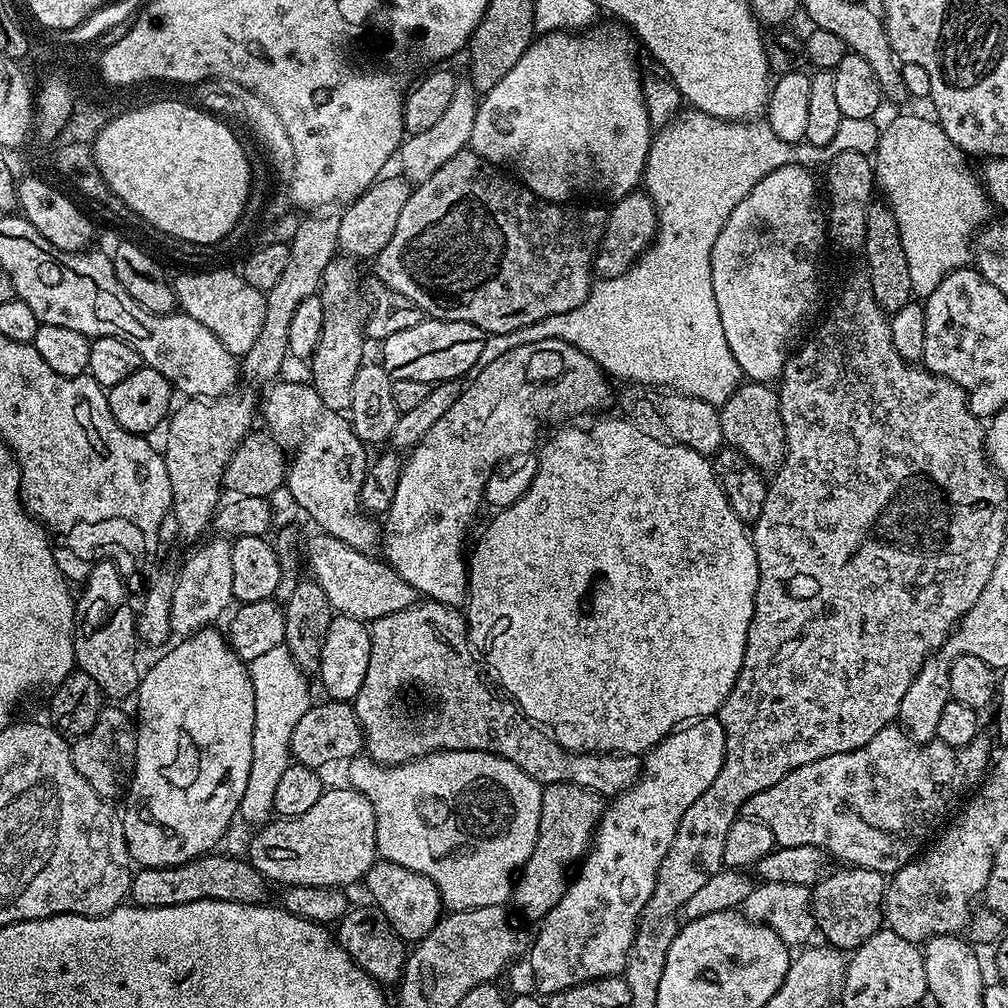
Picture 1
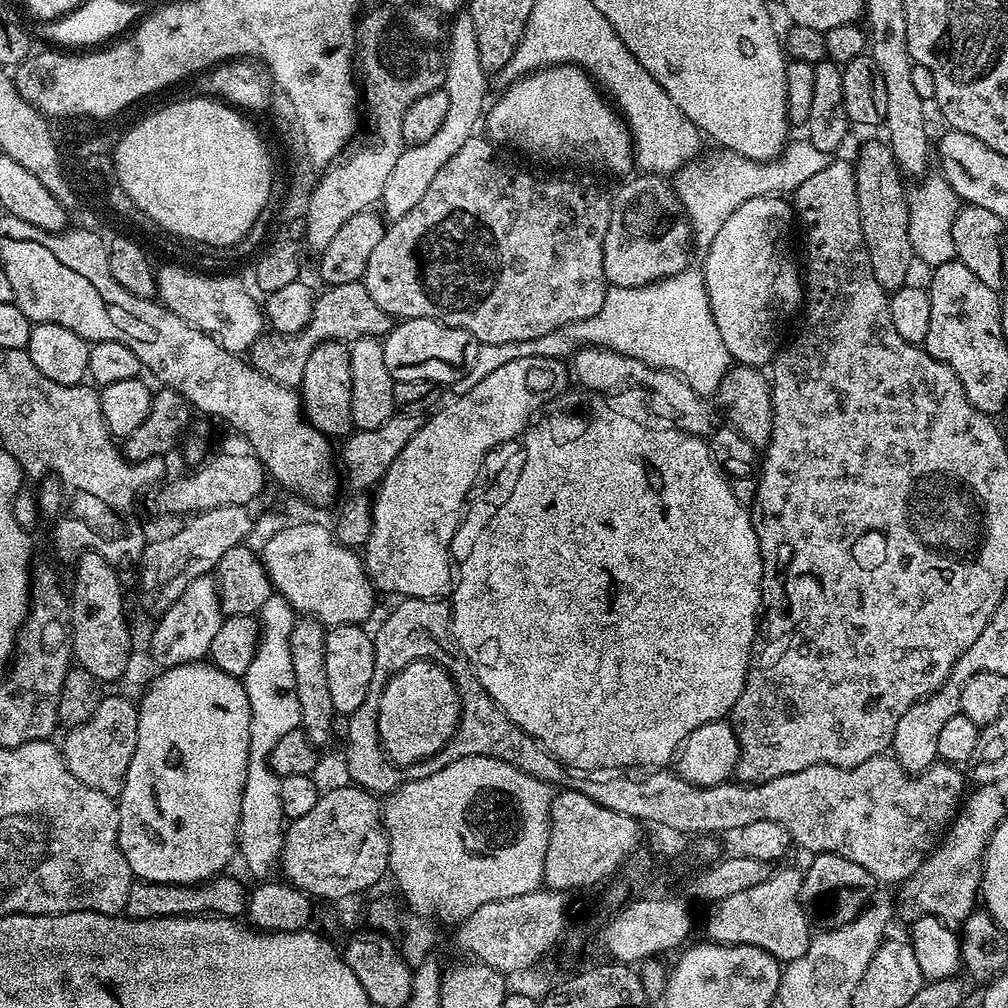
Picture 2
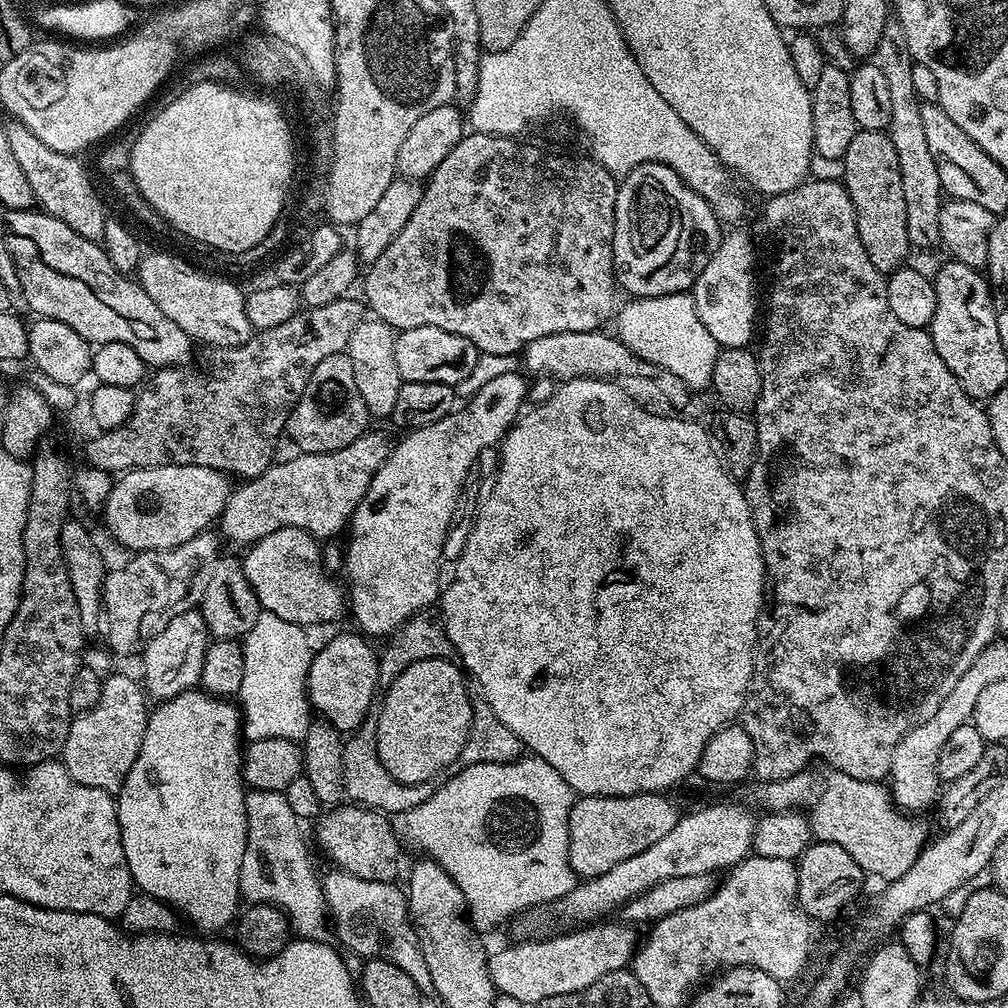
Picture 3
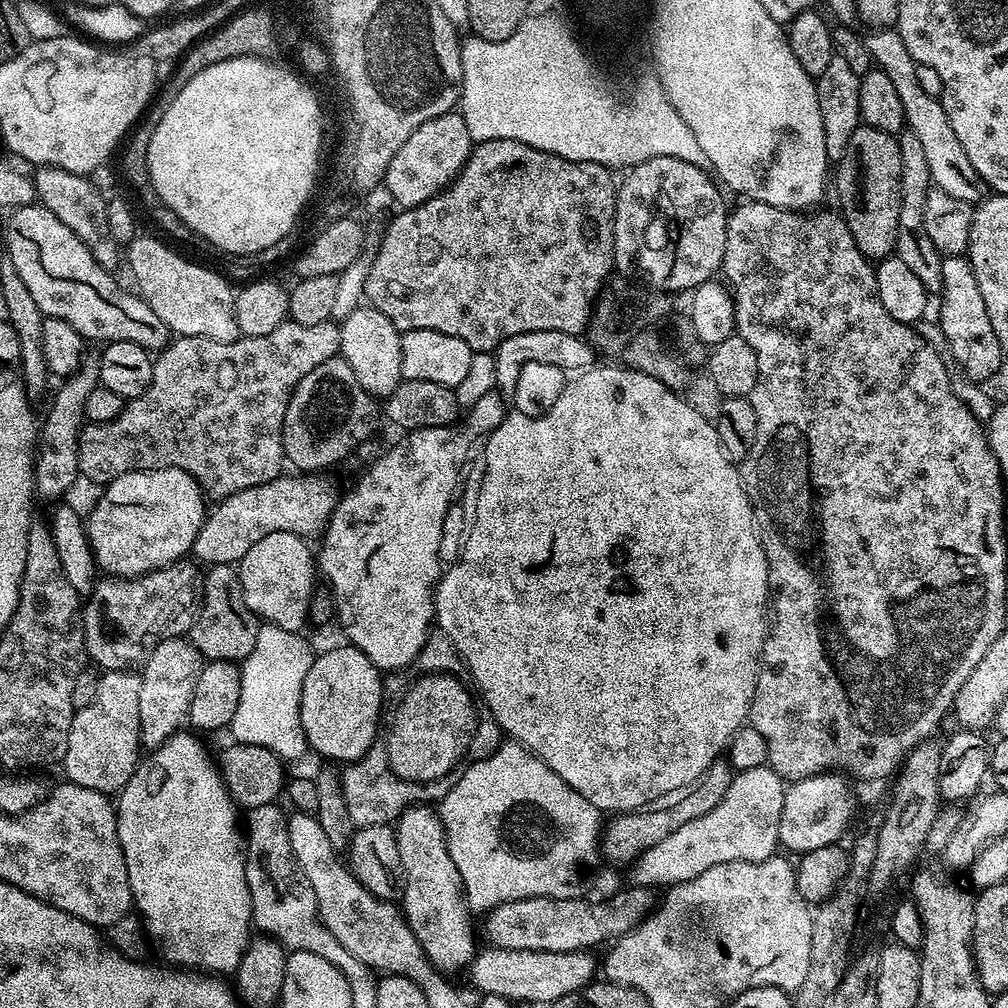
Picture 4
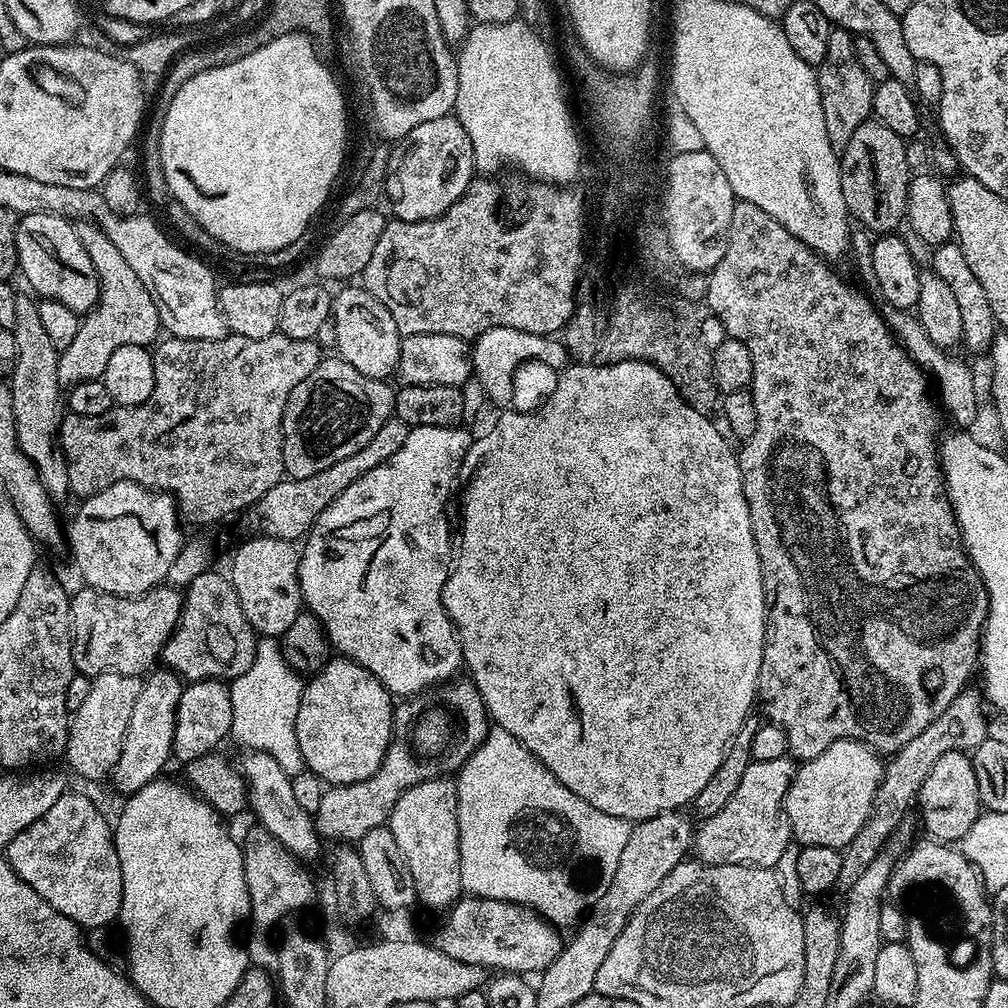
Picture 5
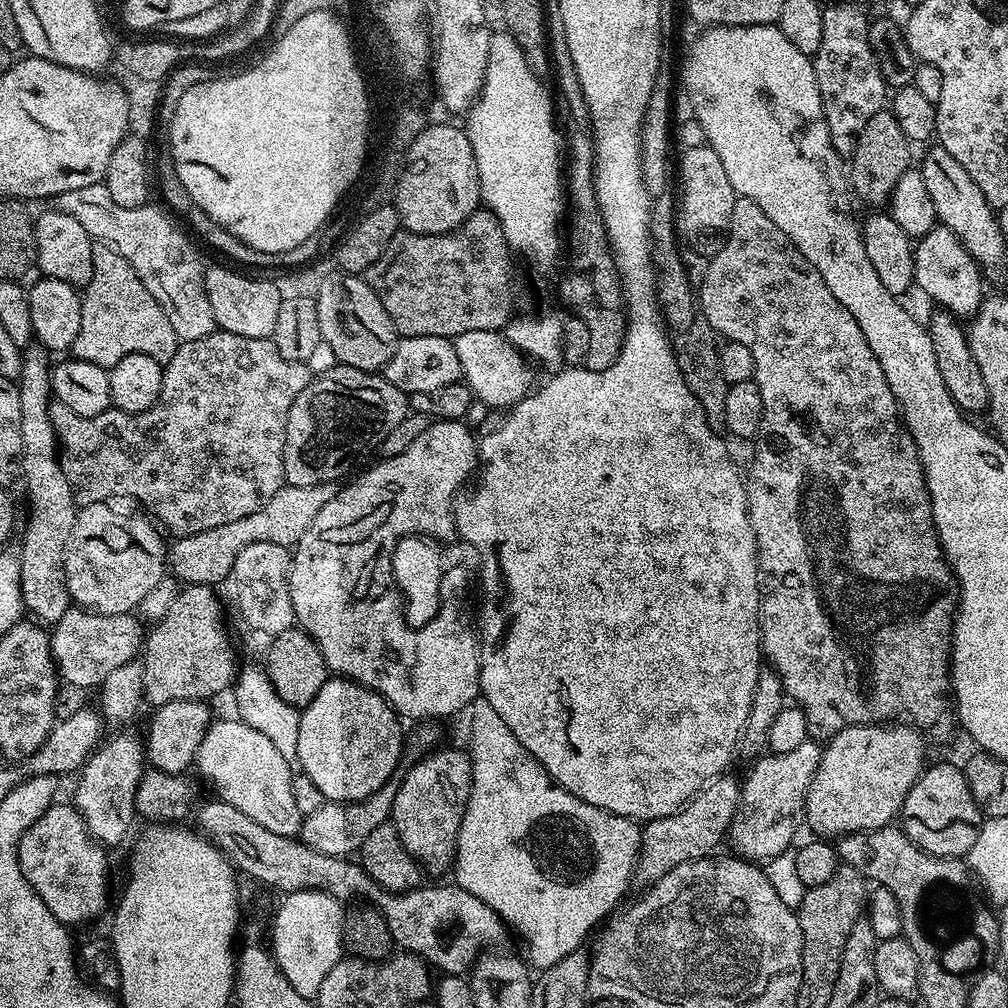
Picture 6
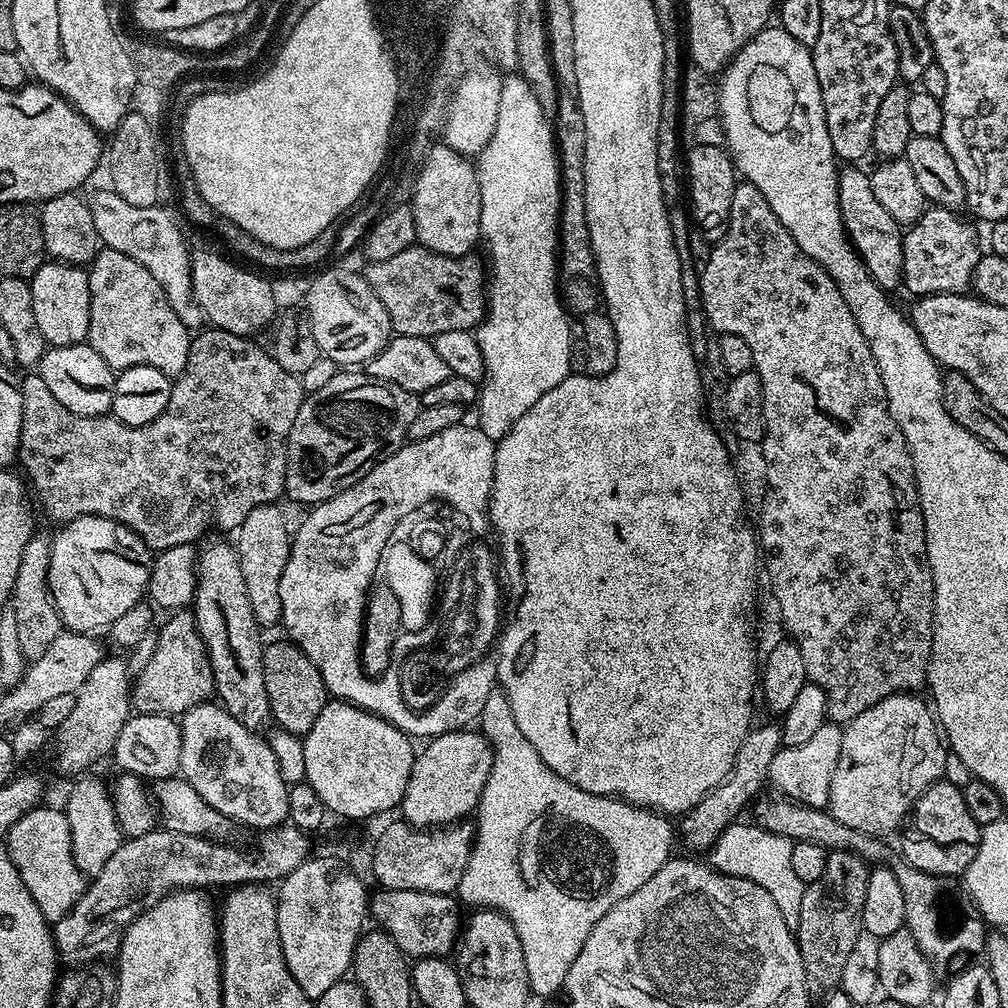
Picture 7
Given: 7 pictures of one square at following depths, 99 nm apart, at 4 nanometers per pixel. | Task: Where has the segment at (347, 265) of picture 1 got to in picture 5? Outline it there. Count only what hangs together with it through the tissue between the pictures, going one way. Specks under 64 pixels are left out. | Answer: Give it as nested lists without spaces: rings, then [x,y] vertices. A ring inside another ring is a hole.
[[[339,358],[321,359],[307,378],[302,378],[290,394],[284,411],[282,458],[284,471],[293,480],[310,478],[342,458],[350,458],[354,450],[362,450],[378,430],[394,414],[396,397],[388,380],[366,378],[358,374],[350,362]]]

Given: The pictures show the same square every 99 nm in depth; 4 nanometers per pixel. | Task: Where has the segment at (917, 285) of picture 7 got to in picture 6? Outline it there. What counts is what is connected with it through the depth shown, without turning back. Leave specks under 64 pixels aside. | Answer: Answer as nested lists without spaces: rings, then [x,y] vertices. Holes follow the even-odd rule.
[[[937,226],[915,241],[914,281],[924,287],[924,292],[941,309],[957,318],[975,316],[986,299],[986,291],[980,285],[982,269],[960,239],[950,229]]]

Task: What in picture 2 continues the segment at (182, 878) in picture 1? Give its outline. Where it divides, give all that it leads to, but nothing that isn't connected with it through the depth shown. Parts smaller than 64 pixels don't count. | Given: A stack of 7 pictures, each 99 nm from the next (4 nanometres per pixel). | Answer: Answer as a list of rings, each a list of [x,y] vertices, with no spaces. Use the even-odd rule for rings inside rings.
[[[221,874],[202,884],[159,884],[136,880],[126,894],[123,915],[130,920],[149,920],[159,916],[227,916],[240,918],[248,907],[248,892],[240,880]]]

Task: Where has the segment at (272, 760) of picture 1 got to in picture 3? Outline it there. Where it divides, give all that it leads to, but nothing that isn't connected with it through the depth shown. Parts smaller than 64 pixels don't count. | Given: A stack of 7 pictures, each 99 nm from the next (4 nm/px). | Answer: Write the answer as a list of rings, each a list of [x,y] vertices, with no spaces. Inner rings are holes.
[[[261,611],[258,622],[254,622],[254,630],[250,630],[250,634],[244,636],[244,673],[238,704],[242,709],[242,732],[249,741],[266,738],[296,740],[308,733],[308,668],[312,665],[314,648],[308,645],[308,636],[304,632],[307,631],[301,625],[286,622],[286,618],[278,618],[278,614]],[[249,791],[245,795],[246,822],[246,854],[242,858],[240,871],[240,894],[248,904],[272,904],[281,908],[288,916],[291,931],[301,940],[313,940],[323,944],[335,945],[337,938],[330,923],[328,904],[324,900],[324,886],[321,877],[316,876],[312,864],[308,861],[308,844],[300,833],[302,821],[290,810],[290,802],[278,792]]]

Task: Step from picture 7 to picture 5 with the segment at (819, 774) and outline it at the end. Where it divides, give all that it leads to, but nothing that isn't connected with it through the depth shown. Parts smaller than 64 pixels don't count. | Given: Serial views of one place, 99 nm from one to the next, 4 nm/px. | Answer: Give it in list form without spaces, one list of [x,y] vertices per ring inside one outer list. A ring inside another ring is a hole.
[[[788,756],[774,758],[774,762],[753,760],[734,798],[695,829],[695,855],[705,864],[749,864],[755,868],[775,869],[782,854],[789,851],[793,843],[792,827],[784,813],[784,799],[796,769],[797,765]]]

